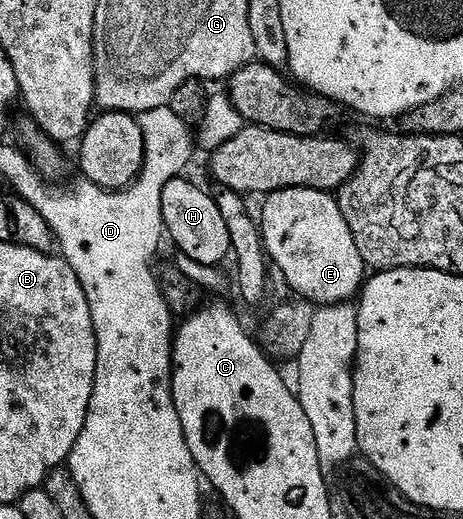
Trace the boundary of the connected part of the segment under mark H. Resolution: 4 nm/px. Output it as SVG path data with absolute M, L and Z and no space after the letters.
M180 178L169 182L169 186L165 186L165 194L161 194L163 227L166 235L179 247L180 257L193 258L193 262L201 262L201 266L210 268L222 265L222 260L232 255L231 239L225 226L225 218L221 218L221 210L217 206L215 196L187 179Z

